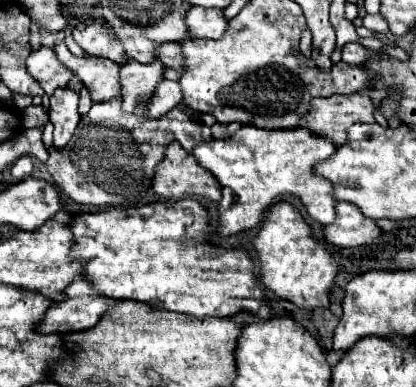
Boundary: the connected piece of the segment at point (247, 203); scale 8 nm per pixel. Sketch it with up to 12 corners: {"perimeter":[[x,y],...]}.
{"perimeter":[[241,126],[191,154],[221,184],[217,236],[263,222],[283,194],[327,226],[335,144]]}

